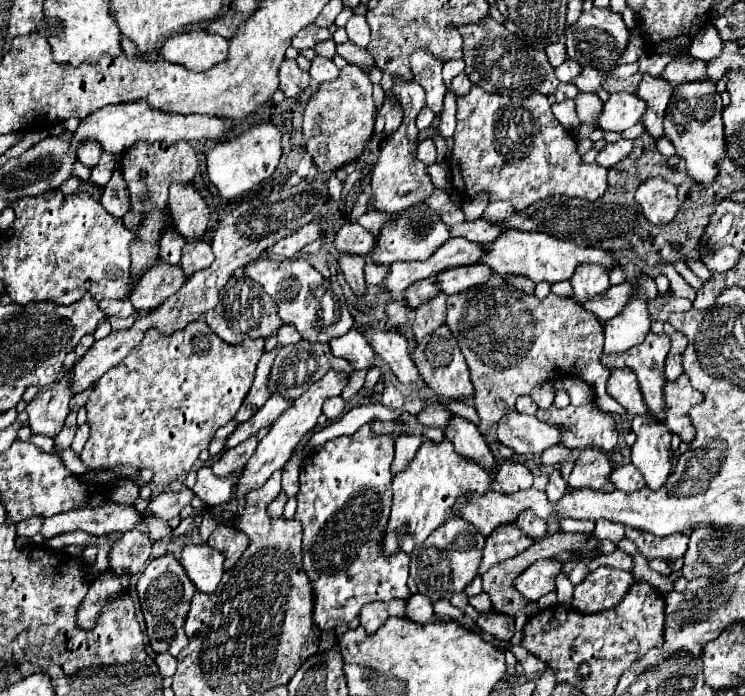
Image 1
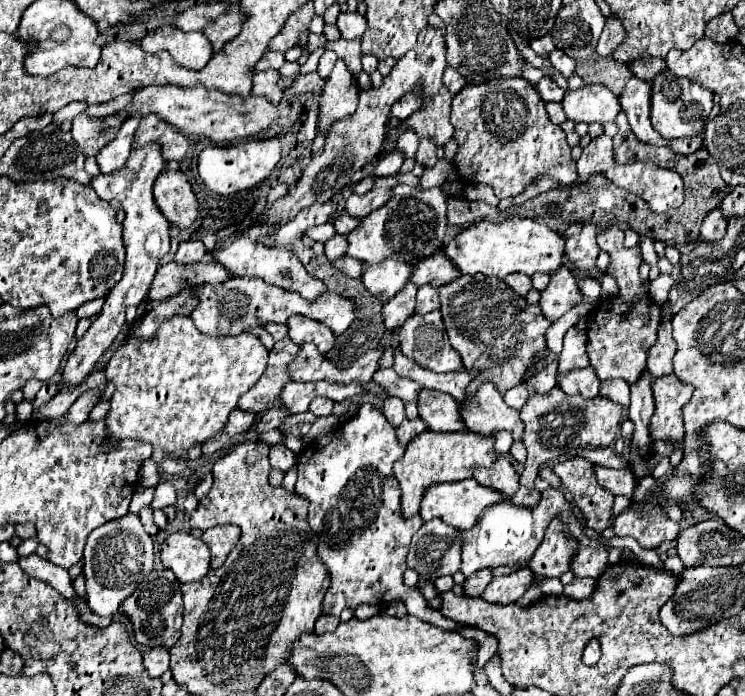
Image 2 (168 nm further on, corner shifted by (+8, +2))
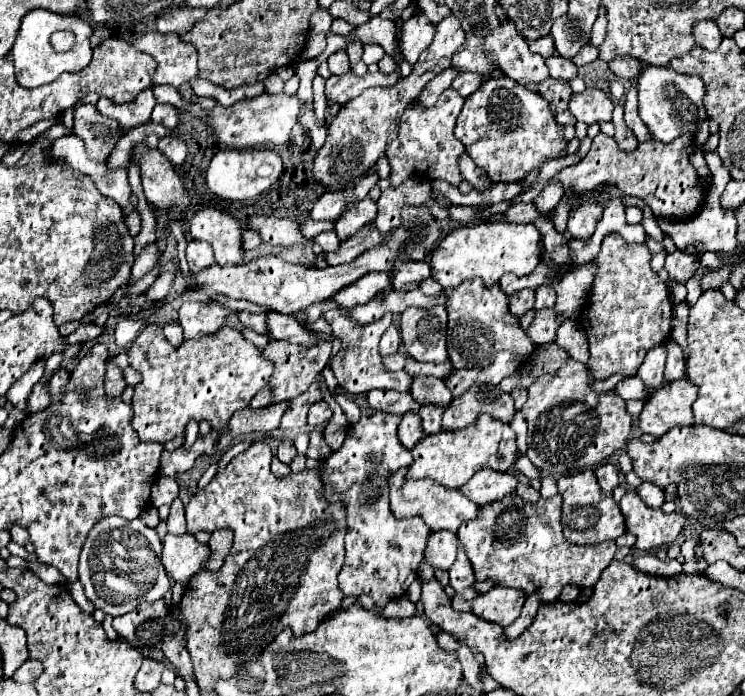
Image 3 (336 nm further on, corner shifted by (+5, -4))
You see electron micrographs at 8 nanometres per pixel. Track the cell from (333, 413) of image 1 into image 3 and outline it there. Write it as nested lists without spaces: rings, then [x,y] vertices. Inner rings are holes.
[[[322,399],[322,401],[318,401],[318,403],[314,403],[314,405],[310,407],[310,411],[308,411],[308,425],[312,425],[312,427],[322,427],[322,425],[326,425],[326,423],[330,421],[330,417],[332,417],[332,409],[330,409],[330,405]]]

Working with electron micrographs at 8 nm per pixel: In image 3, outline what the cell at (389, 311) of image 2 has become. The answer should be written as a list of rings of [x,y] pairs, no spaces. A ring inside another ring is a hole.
[[[392,321],[390,327],[386,329],[386,333],[382,335],[382,341],[380,341],[380,355],[396,353],[396,351],[398,351],[398,345],[400,345],[400,331],[398,331],[398,325]]]

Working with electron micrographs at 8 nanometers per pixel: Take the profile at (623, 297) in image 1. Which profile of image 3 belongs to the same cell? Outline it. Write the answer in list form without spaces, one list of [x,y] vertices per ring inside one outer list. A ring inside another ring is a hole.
[[[546,307],[536,311],[534,321],[528,327],[530,339],[534,339],[536,345],[544,345],[544,343],[552,343],[556,339],[556,331],[560,327],[560,319],[554,307]]]

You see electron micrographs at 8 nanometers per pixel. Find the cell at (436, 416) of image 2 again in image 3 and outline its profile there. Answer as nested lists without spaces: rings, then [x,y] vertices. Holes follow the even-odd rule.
[[[416,377],[412,381],[410,393],[420,405],[436,405],[448,409],[452,403],[452,395],[448,387],[442,383],[442,379],[436,377]]]

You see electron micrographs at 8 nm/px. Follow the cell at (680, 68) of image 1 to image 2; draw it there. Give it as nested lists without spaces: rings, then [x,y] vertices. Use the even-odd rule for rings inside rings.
[[[659,57],[637,59],[637,61],[633,61],[633,63],[629,65],[629,71],[631,71],[635,77],[643,79],[643,81],[651,81],[659,71],[665,71],[665,69],[667,69],[667,65],[665,65],[665,61],[659,59]]]

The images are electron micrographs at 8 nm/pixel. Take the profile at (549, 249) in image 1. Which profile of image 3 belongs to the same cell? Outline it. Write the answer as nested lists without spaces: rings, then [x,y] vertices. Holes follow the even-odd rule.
[[[492,221],[492,223],[458,227],[442,239],[442,243],[438,245],[438,251],[434,251],[434,255],[430,257],[432,277],[444,289],[458,287],[460,283],[476,277],[482,279],[486,287],[496,285],[500,277],[506,273],[512,273],[516,277],[526,277],[538,267],[542,259],[540,241],[542,241],[542,235],[532,223],[512,225],[506,221]]]

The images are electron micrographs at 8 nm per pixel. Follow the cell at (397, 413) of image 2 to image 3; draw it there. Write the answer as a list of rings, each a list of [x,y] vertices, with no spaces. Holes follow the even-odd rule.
[[[404,413],[402,415],[402,421],[398,425],[398,439],[402,441],[404,447],[414,447],[414,443],[418,443],[418,439],[422,439],[424,433],[420,429],[420,419],[418,419],[418,413]]]

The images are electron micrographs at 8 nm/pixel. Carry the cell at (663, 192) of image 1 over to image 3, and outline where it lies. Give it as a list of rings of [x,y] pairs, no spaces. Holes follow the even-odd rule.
[[[600,133],[586,157],[574,167],[564,167],[552,177],[552,181],[560,183],[564,191],[574,189],[576,193],[592,191],[598,183],[610,183],[616,185],[622,193],[642,199],[654,211],[654,215],[692,213],[702,199],[698,191],[698,175],[694,173],[686,153],[686,145],[692,143],[692,139],[694,135],[684,135],[672,143],[660,143],[654,139],[650,143],[638,145],[634,153],[624,153],[618,149],[614,137]]]

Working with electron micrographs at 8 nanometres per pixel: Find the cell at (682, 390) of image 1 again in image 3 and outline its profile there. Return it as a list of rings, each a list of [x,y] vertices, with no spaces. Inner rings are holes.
[[[678,379],[666,387],[660,387],[644,403],[640,413],[640,429],[658,439],[672,427],[692,425],[692,403],[696,395],[698,387],[688,379]]]

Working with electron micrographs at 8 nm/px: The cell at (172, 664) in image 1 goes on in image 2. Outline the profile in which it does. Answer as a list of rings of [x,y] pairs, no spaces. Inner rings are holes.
[[[155,647],[143,655],[143,667],[149,677],[161,677],[169,669],[169,651],[163,647]]]

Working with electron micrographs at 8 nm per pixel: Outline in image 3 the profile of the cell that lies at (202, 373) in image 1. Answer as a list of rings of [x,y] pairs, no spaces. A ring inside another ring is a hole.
[[[148,323],[126,353],[128,353],[130,367],[142,375],[142,381],[134,387],[134,399],[132,399],[132,411],[134,411],[132,427],[136,429],[142,443],[164,445],[176,437],[184,437],[186,425],[192,419],[198,423],[206,419],[212,429],[224,431],[228,427],[230,417],[236,411],[248,407],[250,399],[268,383],[270,373],[274,371],[274,363],[268,361],[258,347],[246,341],[242,331],[228,325],[220,327],[216,333],[210,333],[210,335],[184,339],[180,347],[174,347],[164,337],[160,325]]]

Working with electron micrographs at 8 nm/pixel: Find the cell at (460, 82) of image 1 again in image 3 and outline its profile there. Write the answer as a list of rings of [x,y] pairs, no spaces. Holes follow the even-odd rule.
[[[458,73],[456,79],[452,81],[452,87],[454,87],[462,97],[468,97],[468,95],[474,93],[480,85],[482,85],[482,77],[478,77],[478,75],[474,75],[474,73]]]

